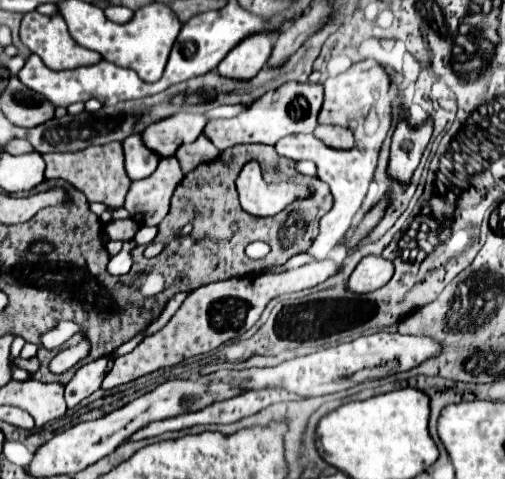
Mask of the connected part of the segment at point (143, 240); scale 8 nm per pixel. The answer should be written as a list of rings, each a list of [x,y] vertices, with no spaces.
[[[140,226],[140,230],[136,232],[136,236],[134,236],[134,242],[136,244],[150,244],[152,240],[154,240],[154,236],[156,236],[156,232],[158,232],[158,228],[156,226]]]

